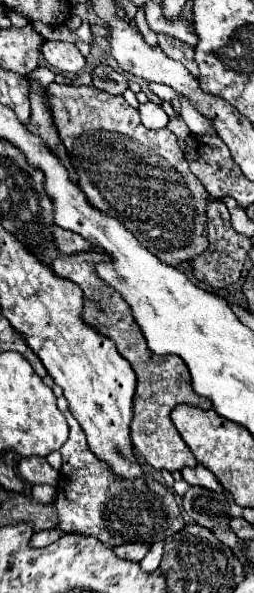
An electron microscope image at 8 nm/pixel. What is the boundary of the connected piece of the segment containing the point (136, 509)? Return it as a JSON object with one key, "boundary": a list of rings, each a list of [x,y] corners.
{"boundary":[[[69,411],[65,413],[65,419],[71,431],[69,439],[59,449],[63,457],[63,467],[55,499],[55,507],[61,519],[61,531],[91,535],[101,543],[115,547],[135,541],[151,545],[155,541],[165,541],[169,535],[175,535],[183,529],[183,515],[169,487],[159,483],[149,473],[143,473],[141,477],[135,477],[131,481],[115,475],[107,463],[91,453],[77,419]]]}

